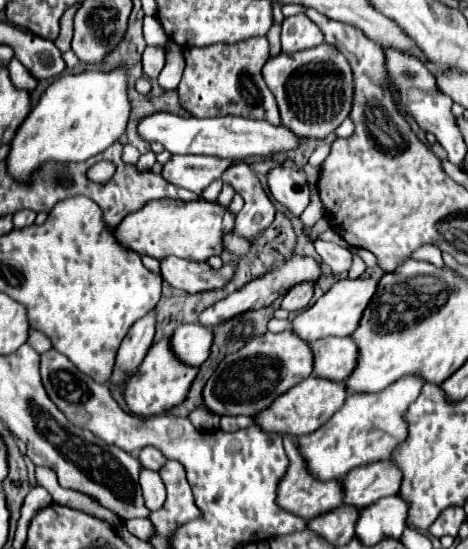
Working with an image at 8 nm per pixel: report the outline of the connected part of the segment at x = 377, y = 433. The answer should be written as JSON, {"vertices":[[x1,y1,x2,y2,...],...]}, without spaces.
{"vertices":[[407,375,379,393,351,393,343,409,339,409,327,425,305,437,297,437,309,473,317,479,339,479,345,477,349,469,389,459,393,449,407,439,405,411,421,395,423,385,425,379,421,375]]}

